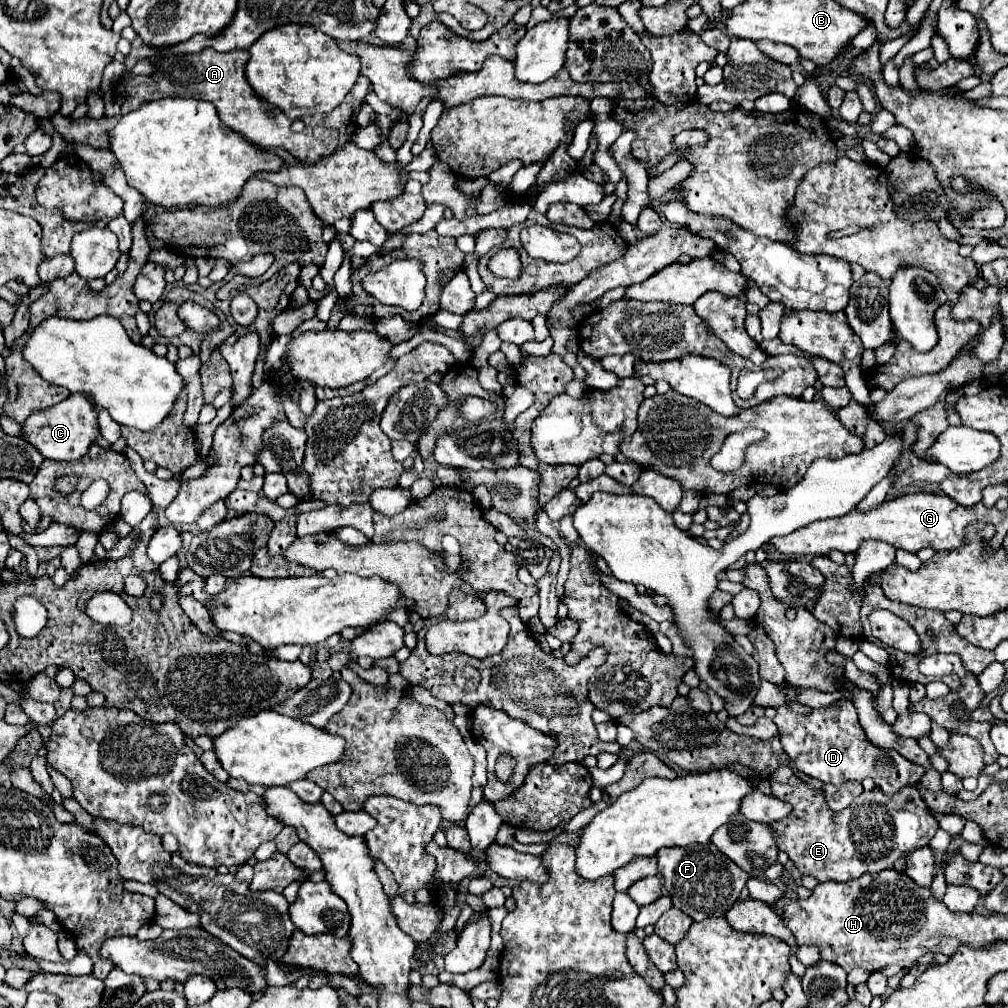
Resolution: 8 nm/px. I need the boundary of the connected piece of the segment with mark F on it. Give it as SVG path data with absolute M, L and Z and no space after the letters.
M692 844L690 848L660 848L658 850L658 872L664 878L664 886L672 904L686 912L694 922L708 916L722 916L738 900L748 878L728 856L722 856L714 844Z

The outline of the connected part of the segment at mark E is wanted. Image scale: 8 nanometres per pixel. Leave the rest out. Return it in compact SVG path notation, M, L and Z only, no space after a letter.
M788 766L778 768L770 776L770 784L772 784L772 794L784 802L790 802L794 808L788 818L772 824L778 848L790 856L790 860L794 862L794 866L798 868L800 874L808 874L808 876L816 878L818 882L828 882L828 880L848 882L848 880L856 880L864 874L876 876L878 872L882 872L886 868L904 872L906 856L912 850L928 846L930 838L938 830L936 818L930 814L926 802L922 800L922 796L918 794L918 790L914 786L906 786L900 792L896 792L894 796L886 796L882 790L872 788L870 792L862 792L842 812L834 812L828 808L826 800L822 798L822 790L814 790L814 788L806 786L804 782L800 782Z

